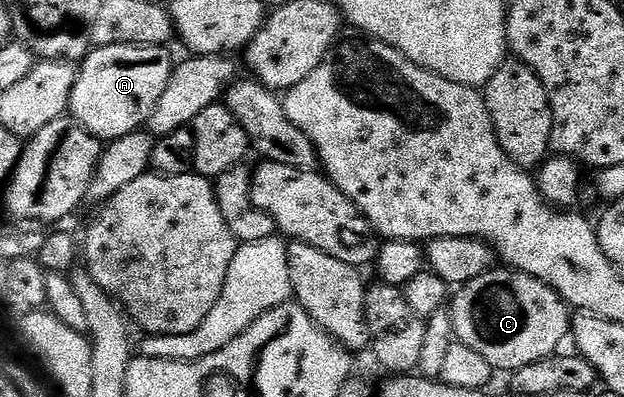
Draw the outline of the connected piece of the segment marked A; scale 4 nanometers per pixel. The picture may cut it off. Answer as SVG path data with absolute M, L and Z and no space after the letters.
M139 45L93 47L89 54L80 60L77 67L77 80L71 89L67 110L72 122L78 123L94 139L102 141L112 141L144 128L159 97L163 97L165 86L169 83L169 74L175 66L174 60L169 60L167 52L165 47L140 47Z

